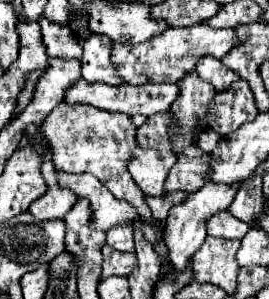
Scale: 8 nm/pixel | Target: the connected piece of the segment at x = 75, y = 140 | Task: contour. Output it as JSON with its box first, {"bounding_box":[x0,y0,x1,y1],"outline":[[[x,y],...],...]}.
{"bounding_box":[41,101,155,221],"outline":[[[63,101],[43,119],[41,133],[53,151],[53,163],[67,173],[93,173],[117,199],[125,199],[137,207],[141,219],[155,221],[145,201],[143,191],[129,175],[127,165],[135,143],[137,127],[125,113],[103,113],[91,105],[63,105]]]}

